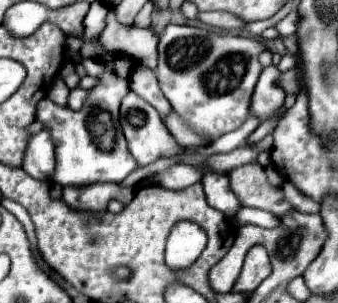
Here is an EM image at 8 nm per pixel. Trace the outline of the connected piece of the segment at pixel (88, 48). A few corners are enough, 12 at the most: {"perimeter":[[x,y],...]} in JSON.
{"perimeter":[[83,41],[105,65],[81,111],[51,99],[37,121],[55,145],[53,181],[121,183],[135,159],[119,125],[133,59]]}

